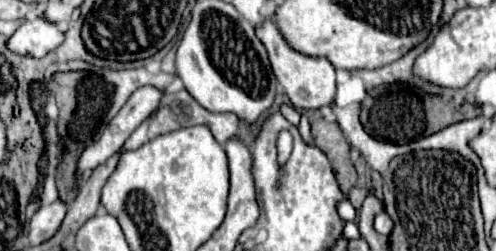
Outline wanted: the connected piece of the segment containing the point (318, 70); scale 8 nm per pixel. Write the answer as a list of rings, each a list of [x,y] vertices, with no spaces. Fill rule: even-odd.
[[[266,22],[256,34],[258,34],[258,38],[262,40],[262,44],[268,50],[276,80],[284,86],[286,96],[290,98],[290,102],[294,104],[296,110],[320,110],[324,106],[334,104],[336,74],[334,74],[332,64],[326,58],[312,58],[312,56],[304,56],[300,52],[294,52],[286,44],[286,40],[280,36],[280,32],[278,32],[274,22]]]

